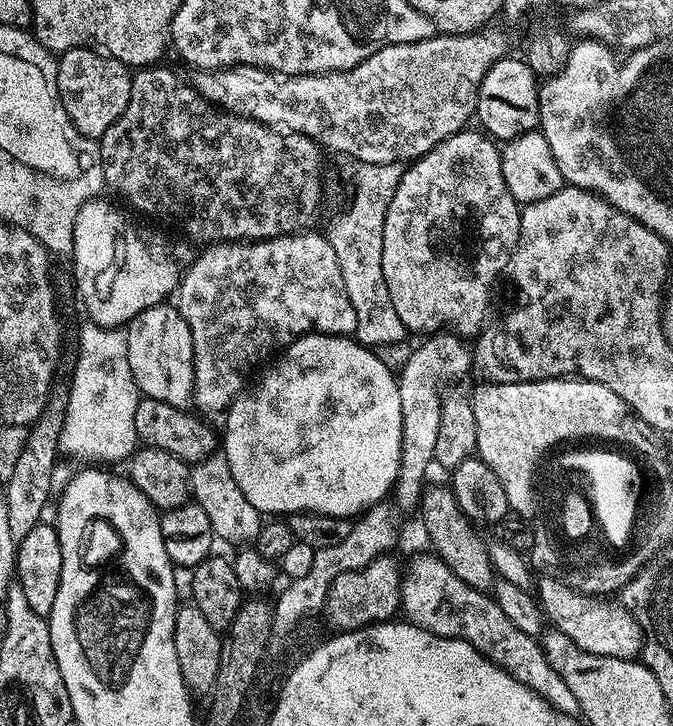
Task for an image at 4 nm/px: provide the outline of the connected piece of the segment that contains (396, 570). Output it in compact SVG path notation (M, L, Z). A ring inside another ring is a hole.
M385 554L370 562L362 570L338 574L328 591L326 613L328 620L336 630L366 628L369 624L388 622L395 612L401 611L400 587L404 582L402 564L395 560L395 555Z

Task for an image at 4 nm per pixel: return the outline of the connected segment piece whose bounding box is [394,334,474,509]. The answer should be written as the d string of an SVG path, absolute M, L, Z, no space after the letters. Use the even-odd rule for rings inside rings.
M432 334L416 348L416 353L398 372L398 398L402 398L402 446L400 469L396 475L394 496L405 509L415 509L426 491L424 475L434 461L434 445L438 439L438 422L442 418L440 376L464 376L474 368L474 352L467 339L456 334Z

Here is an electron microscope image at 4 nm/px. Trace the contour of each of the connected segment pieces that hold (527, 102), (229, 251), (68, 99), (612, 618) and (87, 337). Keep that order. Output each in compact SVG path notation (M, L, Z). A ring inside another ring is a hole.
M499 58L490 66L489 72L482 78L478 90L475 119L480 120L479 127L489 137L500 142L507 142L522 134L539 129L540 90L538 77L530 70L527 59L505 60L505 58Z
M309 230L297 232L291 236L275 236L273 240L257 240L255 242L229 242L227 244L211 244L203 249L204 252L189 268L181 275L178 289L178 307L180 313L184 315L184 320L190 326L192 335L192 345L194 346L194 400L199 408L205 408L208 412L223 413L232 405L233 400L245 391L249 383L248 375L252 372L252 367L259 360L267 361L271 352L279 353L288 345L295 342L299 336L306 336L309 332L322 332L326 336L348 336L356 331L356 311L346 294L346 282L342 282L342 270L338 266L338 254L334 254L334 246L330 246L327 235L319 231Z
M93 47L72 48L59 57L56 69L60 101L80 135L104 136L130 102L133 73L128 65Z
M540 576L534 584L534 595L539 601L544 619L555 631L566 634L570 642L590 654L623 660L631 660L641 655L644 632L623 606L607 604L604 601L607 599L578 592L565 581L564 584L556 576Z
M91 322L85 323L85 325L85 328L80 332L80 357L77 358L76 369L72 372L72 389L69 390L68 396L66 395L64 429L60 435L60 450L61 453L67 454L67 452L69 452L72 456L89 456L89 458L92 459L89 461L92 462L104 462L100 460L106 460L110 463L107 465L116 466L112 464L118 463L119 460L121 460L121 462L127 461L138 447L136 431L134 430L134 414L138 411L138 402L142 399L142 396L134 382L134 374L130 374L130 358L126 354L127 335L125 335L120 328L100 328L97 324Z

